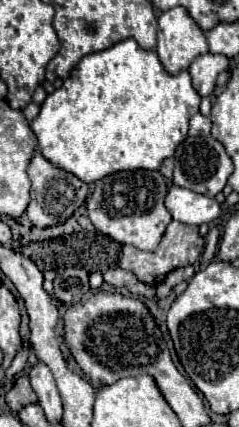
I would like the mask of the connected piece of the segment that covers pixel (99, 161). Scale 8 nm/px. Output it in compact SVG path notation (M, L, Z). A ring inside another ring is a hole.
M126 38L108 50L84 56L62 88L42 102L40 114L32 120L30 128L46 160L90 184L120 170L158 170L188 136L188 120L198 112L198 106L200 94L194 90L188 70L178 74L166 72L154 50L142 48L134 38Z

